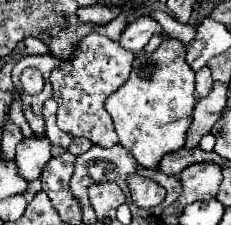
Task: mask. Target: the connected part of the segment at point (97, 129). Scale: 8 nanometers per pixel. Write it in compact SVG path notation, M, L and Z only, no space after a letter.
M91 33L83 37L75 45L75 53L51 73L51 85L55 91L53 97L59 103L57 125L63 131L71 133L73 137L89 139L93 145L99 145L99 147L117 145L119 141L117 141L111 117L105 111L103 103L113 91L117 91L129 79L133 59L135 55L131 51L123 49L119 43L107 39L105 35Z

